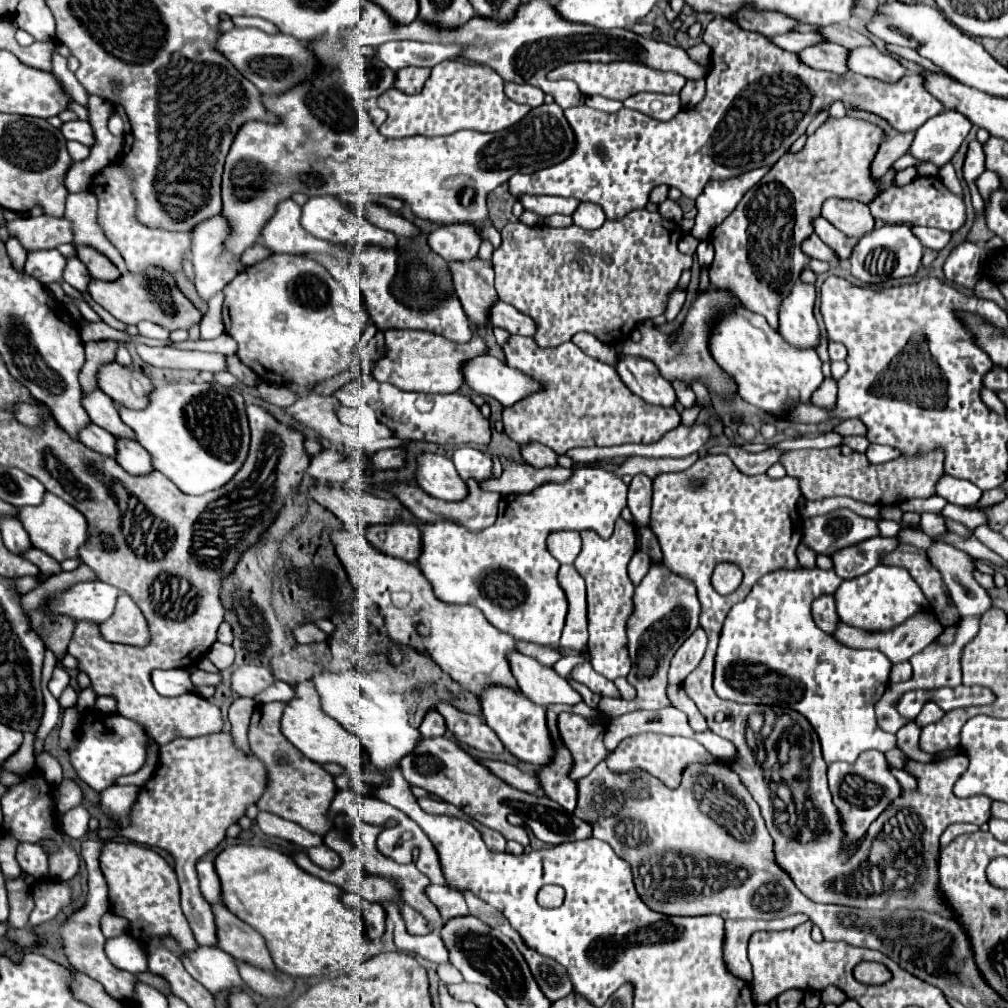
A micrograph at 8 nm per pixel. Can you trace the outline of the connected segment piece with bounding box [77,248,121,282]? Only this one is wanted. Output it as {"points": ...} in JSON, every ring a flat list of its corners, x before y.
{"points":[[77,248,77,258,87,266,89,274,95,278,95,280,105,280,105,282,115,282,121,278,119,270,107,260,103,258,103,254,99,254,97,250,79,250]]}

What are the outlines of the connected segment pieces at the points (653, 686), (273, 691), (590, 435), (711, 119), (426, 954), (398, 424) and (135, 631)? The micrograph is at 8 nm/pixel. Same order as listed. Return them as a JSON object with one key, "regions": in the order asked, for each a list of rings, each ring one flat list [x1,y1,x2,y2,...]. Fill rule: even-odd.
{"regions":[[[651,564,649,574,635,586,633,594,633,614,627,620,627,638,629,638,629,656,631,656,631,672,627,676,629,684,635,686,637,698,625,702,625,706,613,706,611,698,601,698,599,710,605,714,621,716,633,710,659,710,671,706,667,696,667,672,671,658,681,648,681,644,691,636,691,632,699,626,699,600,695,594,695,586,691,582,679,578,663,564]],[[277,680,273,686,269,686,267,690,263,690,263,694,259,694,257,702,273,702,273,700,289,702,293,696,295,696,295,690,289,684]],[[511,336,511,342,507,342,503,350,511,368,521,370,543,386,543,390,503,408,505,434,519,446,539,442,557,454,565,454,575,446,649,444,663,438,681,422,679,412,651,406,639,396,633,396,623,388,623,380,613,368,583,354,573,342,557,348,541,348,533,338]],[[713,18,703,30,703,42,711,46,711,72,707,74,707,94,697,108,681,110,669,122,653,120,647,114,629,108,621,108,617,114,603,114,599,110,591,110,585,104,567,108,565,118,569,120,571,128,575,128,577,136,575,154,567,158,567,162,551,166,551,170,539,170,539,174,531,176,515,174,509,180,509,194,515,200,529,194,595,202,603,208,607,220,621,220,631,210,645,208,649,202,649,192,659,184,673,186,681,190,683,196,695,200,711,180,727,180,753,168,775,164,807,130,815,114,823,108,829,108,835,98,843,100,847,108,851,104,853,108,861,108,885,118,899,132,917,130,931,116,943,112,943,104,925,90,923,74,903,76,895,84,883,84,853,72,849,72,847,78,841,78,837,74,805,66,795,52,781,50,763,34,743,30,729,18]],[[385,906,385,910,389,914,389,920,395,926,395,946,397,946,397,950,419,954,433,964,449,964,449,952,447,952,439,934,435,934,435,936,411,936,405,930,403,918,395,910,395,906]],[[363,374,363,376,347,382,343,388,339,388,335,392,335,396,339,398,339,402,343,406,363,406,367,402,383,416,383,424,387,424,393,430,393,434,403,440,425,440,425,442,435,442,441,446,461,446,461,444,469,444,469,442,477,444,477,446,487,446,491,442,489,420,483,418,479,408,465,394,429,396,429,400,433,404,425,412,417,404,421,394,397,390,391,384,381,384,373,376]],[[121,594,117,598,115,612,101,624,101,634,109,642,131,644,131,646,147,646,151,642,151,632,147,618,139,610,139,606,131,600,129,594]]]}

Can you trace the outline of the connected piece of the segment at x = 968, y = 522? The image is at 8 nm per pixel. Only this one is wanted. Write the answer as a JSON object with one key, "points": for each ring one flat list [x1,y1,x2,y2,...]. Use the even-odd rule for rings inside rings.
{"points":[[947,504,943,510,941,510,941,514,943,516,947,516,947,518,953,518,953,520,957,520,957,522,963,522,967,528,975,528,975,526,979,526,979,524,985,524,987,522,987,518,979,512,979,510,975,510,975,508,963,508,963,506,955,506,955,504]]}

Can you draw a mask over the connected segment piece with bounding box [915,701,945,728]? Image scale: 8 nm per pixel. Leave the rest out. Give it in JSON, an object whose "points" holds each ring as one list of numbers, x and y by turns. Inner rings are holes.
{"points":[[930,701,924,704,922,711,915,719,919,727,927,726,939,721,945,712,934,702]]}

